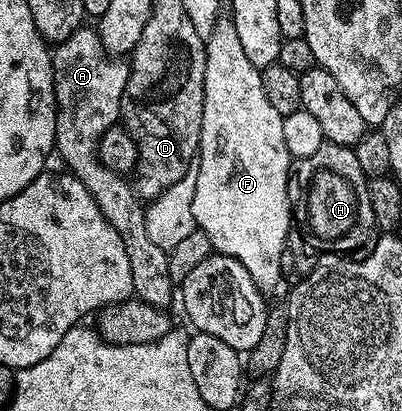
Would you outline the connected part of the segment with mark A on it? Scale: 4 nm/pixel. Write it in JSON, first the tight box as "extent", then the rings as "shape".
{"extent":[52,25,175,309],"shape":[[[82,25],[77,28],[71,37],[67,37],[61,43],[52,48],[53,56],[53,88],[55,89],[55,101],[57,102],[57,141],[55,144],[56,154],[61,154],[61,159],[66,163],[68,174],[77,178],[91,193],[95,205],[103,213],[103,217],[119,233],[123,241],[123,249],[127,249],[127,261],[131,261],[131,285],[133,286],[133,295],[141,299],[147,305],[160,307],[162,309],[172,308],[175,303],[175,280],[171,277],[169,268],[169,257],[167,252],[151,237],[147,237],[147,221],[145,220],[145,207],[139,198],[134,184],[129,183],[124,174],[115,172],[101,163],[101,157],[97,153],[97,146],[101,137],[109,127],[118,126],[122,118],[121,98],[125,95],[126,79],[129,76],[128,66],[124,62],[116,63],[116,58],[110,57],[105,48],[101,46],[101,37],[96,30],[93,31],[88,25]]]}

